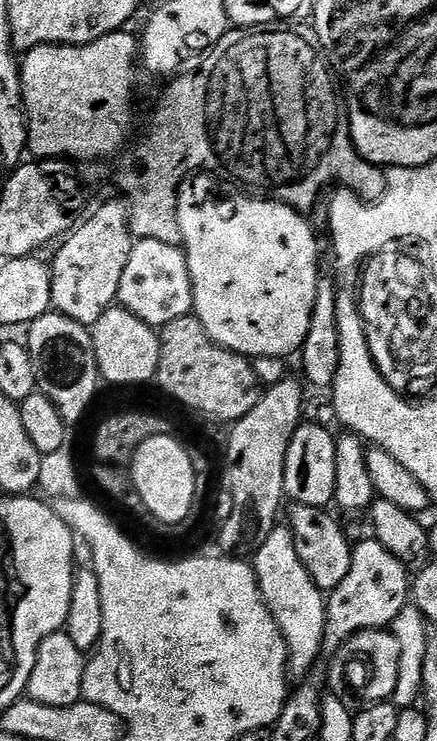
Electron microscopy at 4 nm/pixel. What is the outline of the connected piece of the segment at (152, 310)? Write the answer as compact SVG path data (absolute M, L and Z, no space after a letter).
M136 240L116 298L119 307L130 310L130 314L142 318L142 322L157 330L174 322L174 318L189 315L192 312L192 283L183 247L166 246L166 242L153 240Z

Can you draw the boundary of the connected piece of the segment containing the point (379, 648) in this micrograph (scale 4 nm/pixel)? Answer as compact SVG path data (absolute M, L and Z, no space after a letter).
M375 628L359 632L331 657L328 668L328 684L337 701L349 706L383 704L391 701L397 685L400 650L396 637L391 631Z

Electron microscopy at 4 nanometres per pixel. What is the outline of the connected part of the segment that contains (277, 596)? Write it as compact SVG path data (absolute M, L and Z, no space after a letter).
M277 526L272 529L266 542L262 542L262 546L254 554L254 567L262 598L270 614L276 619L288 647L291 671L310 671L316 655L319 657L324 647L326 596L310 578L306 566L302 566L298 550L294 546L294 538L287 527Z

